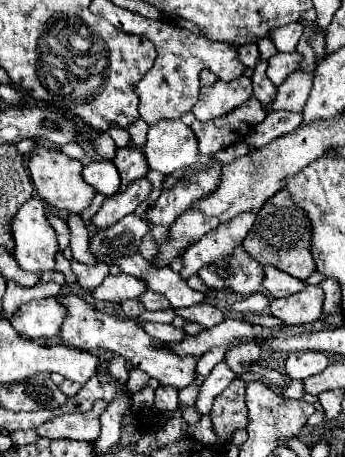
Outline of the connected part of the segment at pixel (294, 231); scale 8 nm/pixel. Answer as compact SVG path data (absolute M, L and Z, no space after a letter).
M281 190L279 194L275 194L275 198L271 198L271 202L267 202L267 206L263 206L257 214L257 220L253 224L253 228L249 230L243 248L247 250L247 254L251 254L251 258L255 258L263 268L267 266L275 266L299 280L309 278L315 272L315 262L311 258L311 226L309 220L305 216L303 210L299 210L289 192Z

